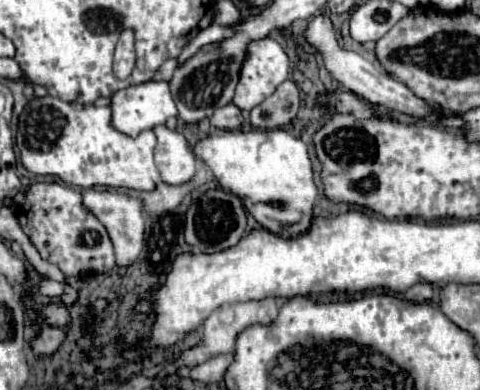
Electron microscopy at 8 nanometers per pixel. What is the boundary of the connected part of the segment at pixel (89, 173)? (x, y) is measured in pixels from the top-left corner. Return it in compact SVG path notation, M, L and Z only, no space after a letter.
M50 94L44 98L34 98L24 108L18 122L16 144L20 148L20 160L24 168L34 174L58 176L66 184L80 188L112 186L154 190L158 180L158 170L154 164L156 136L152 132L142 132L136 138L130 138L116 132L110 120L108 106L74 108L72 104Z

